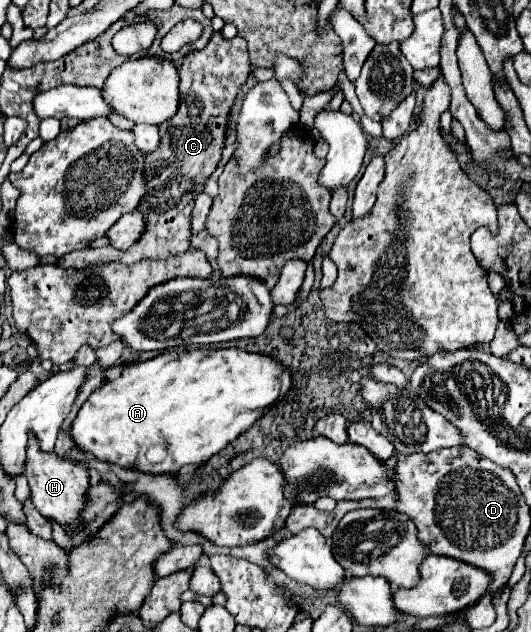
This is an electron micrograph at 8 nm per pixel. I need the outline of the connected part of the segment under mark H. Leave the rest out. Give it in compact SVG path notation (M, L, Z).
M29 438L29 450L27 450L27 466L25 476L31 486L31 500L35 508L47 518L61 526L65 526L65 532L69 536L81 528L83 520L79 512L85 508L85 492L89 490L89 472L85 466L69 462L59 458L53 452L41 452L35 438Z

